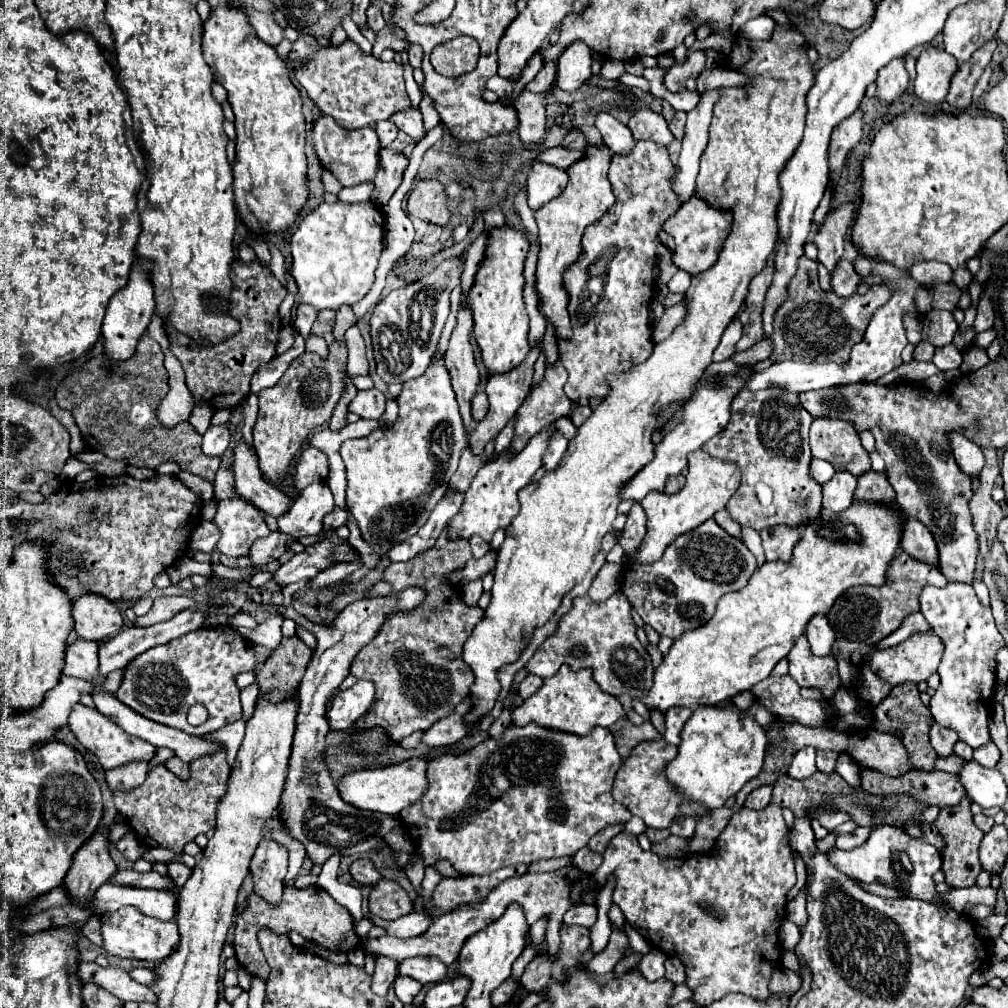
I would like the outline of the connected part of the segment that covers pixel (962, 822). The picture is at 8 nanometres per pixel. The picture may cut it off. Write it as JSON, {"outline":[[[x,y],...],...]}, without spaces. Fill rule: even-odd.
{"outline":[[[964,798],[958,806],[942,808],[940,816],[934,820],[934,826],[946,840],[946,848],[942,852],[942,872],[946,874],[946,882],[952,888],[964,888],[974,886],[976,878],[980,874],[980,860],[978,860],[978,846],[984,836],[984,832],[974,824],[972,812],[970,812],[970,798]]]}

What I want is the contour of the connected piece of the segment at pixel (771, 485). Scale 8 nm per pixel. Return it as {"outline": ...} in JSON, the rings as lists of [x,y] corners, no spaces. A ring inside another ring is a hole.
{"outline":[[[740,390],[730,404],[730,412],[732,416],[726,428],[712,440],[708,440],[702,446],[702,450],[714,458],[734,462],[742,472],[740,488],[726,504],[726,510],[732,516],[732,520],[736,520],[740,526],[750,526],[754,530],[770,528],[776,524],[798,528],[806,526],[808,522],[814,522],[822,510],[822,486],[810,474],[812,452],[808,444],[808,428],[812,416],[800,406],[798,396],[788,394],[784,390],[762,390],[762,392]]]}

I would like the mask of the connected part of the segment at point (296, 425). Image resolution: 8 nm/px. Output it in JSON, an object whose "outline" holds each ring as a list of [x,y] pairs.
{"outline":[[[336,340],[328,348],[328,360],[322,360],[318,354],[302,354],[288,366],[276,386],[260,392],[260,412],[254,426],[254,448],[260,458],[260,470],[274,484],[280,484],[280,480],[288,474],[296,454],[300,454],[302,446],[308,442],[308,436],[312,436],[316,428],[324,426],[332,418],[334,406],[342,396],[346,344]]]}

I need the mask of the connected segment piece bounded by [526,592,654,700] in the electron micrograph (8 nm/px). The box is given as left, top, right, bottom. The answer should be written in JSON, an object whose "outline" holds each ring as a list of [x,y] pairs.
{"outline":[[[614,592],[606,602],[592,602],[590,596],[576,598],[574,608],[560,620],[556,634],[546,638],[526,664],[526,670],[540,678],[548,678],[556,674],[562,664],[568,664],[572,670],[592,668],[596,682],[604,692],[616,696],[630,694],[632,698],[642,700],[652,688],[654,668],[646,648],[636,638],[636,624],[630,610],[632,604],[622,592]]]}

